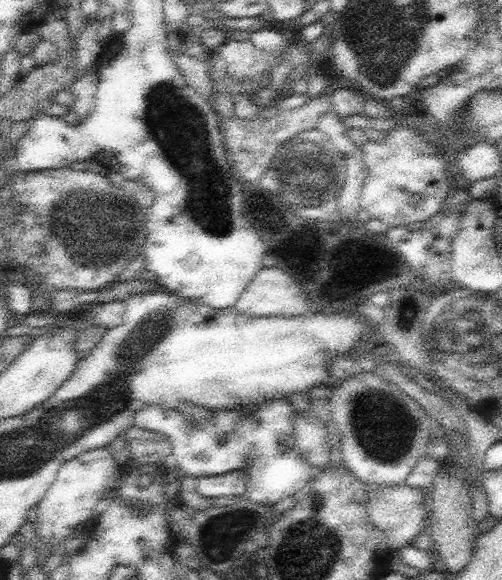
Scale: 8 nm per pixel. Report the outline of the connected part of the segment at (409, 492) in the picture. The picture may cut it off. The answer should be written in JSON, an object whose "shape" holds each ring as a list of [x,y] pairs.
{"shape":[[[369,483],[367,485],[369,518],[380,531],[384,532],[391,549],[399,550],[409,545],[427,529],[425,520],[428,518],[428,511],[425,509],[424,492],[421,489],[410,487],[407,483],[395,488],[377,488]]]}

